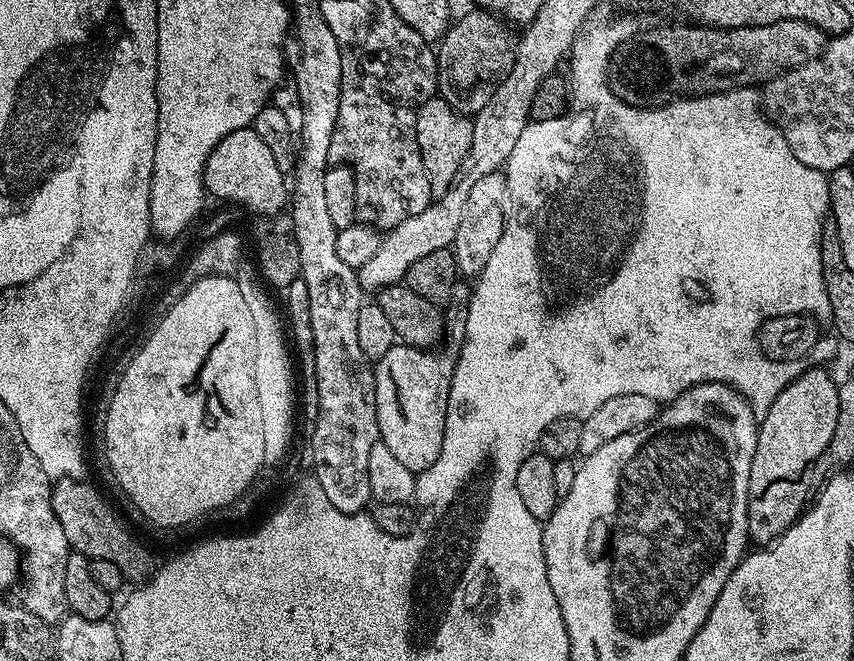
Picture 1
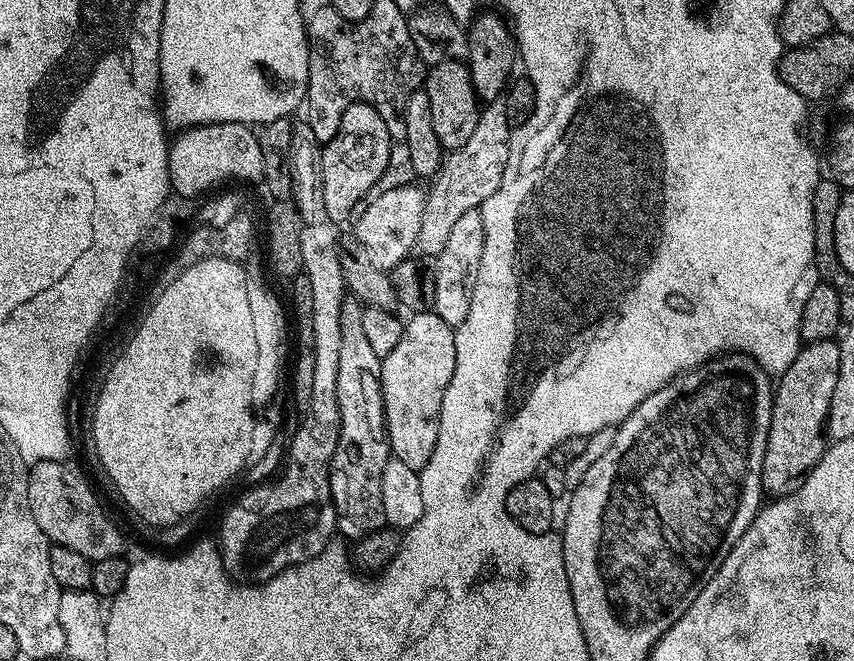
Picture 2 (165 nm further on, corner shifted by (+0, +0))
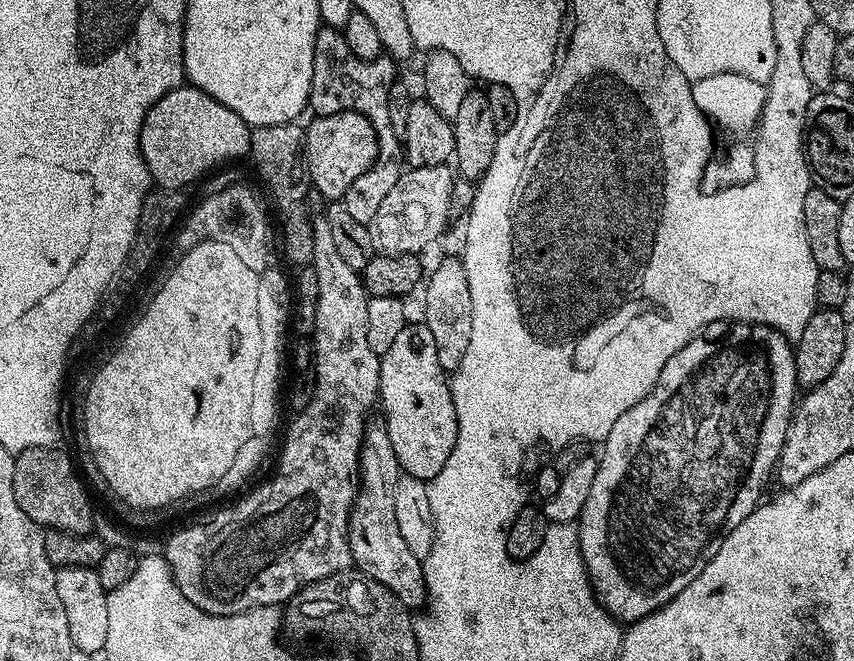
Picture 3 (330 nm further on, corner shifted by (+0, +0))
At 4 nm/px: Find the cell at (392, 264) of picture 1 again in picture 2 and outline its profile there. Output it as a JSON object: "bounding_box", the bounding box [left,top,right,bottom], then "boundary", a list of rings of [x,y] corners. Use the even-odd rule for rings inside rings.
{"bounding_box":[415,99,513,258],"boundary":[[[503,99],[493,100],[480,113],[478,126],[470,134],[466,146],[451,153],[440,166],[431,181],[432,189],[427,189],[422,212],[422,227],[418,229],[415,251],[425,258],[435,258],[446,246],[454,225],[462,219],[462,214],[474,212],[498,190],[502,174],[506,170],[506,158],[510,154],[510,138],[513,129],[507,120],[506,104]]]}

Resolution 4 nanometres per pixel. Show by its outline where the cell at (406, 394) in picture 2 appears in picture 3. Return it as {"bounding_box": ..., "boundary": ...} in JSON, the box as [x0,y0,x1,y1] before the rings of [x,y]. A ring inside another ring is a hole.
{"bounding_box":[379,322,458,482],"boundary":[[[423,322],[405,324],[402,334],[390,345],[390,350],[380,357],[380,398],[379,407],[384,407],[382,422],[388,428],[390,442],[394,445],[394,454],[398,457],[400,471],[405,476],[413,476],[425,482],[432,480],[442,466],[446,466],[446,458],[450,458],[450,450],[454,450],[454,442],[458,438],[458,418],[454,410],[454,398],[449,377],[444,371],[442,362],[438,362],[438,346],[434,346],[434,334]]]}

